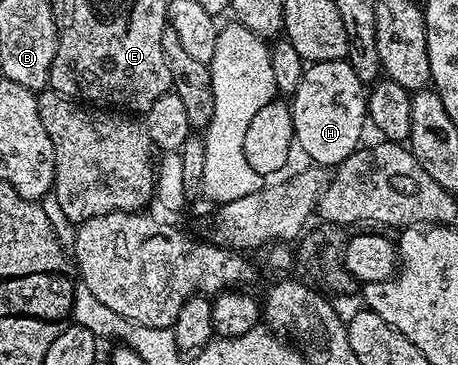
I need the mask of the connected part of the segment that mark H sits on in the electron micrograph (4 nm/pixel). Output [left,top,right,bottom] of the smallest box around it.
[290,59,368,166]

